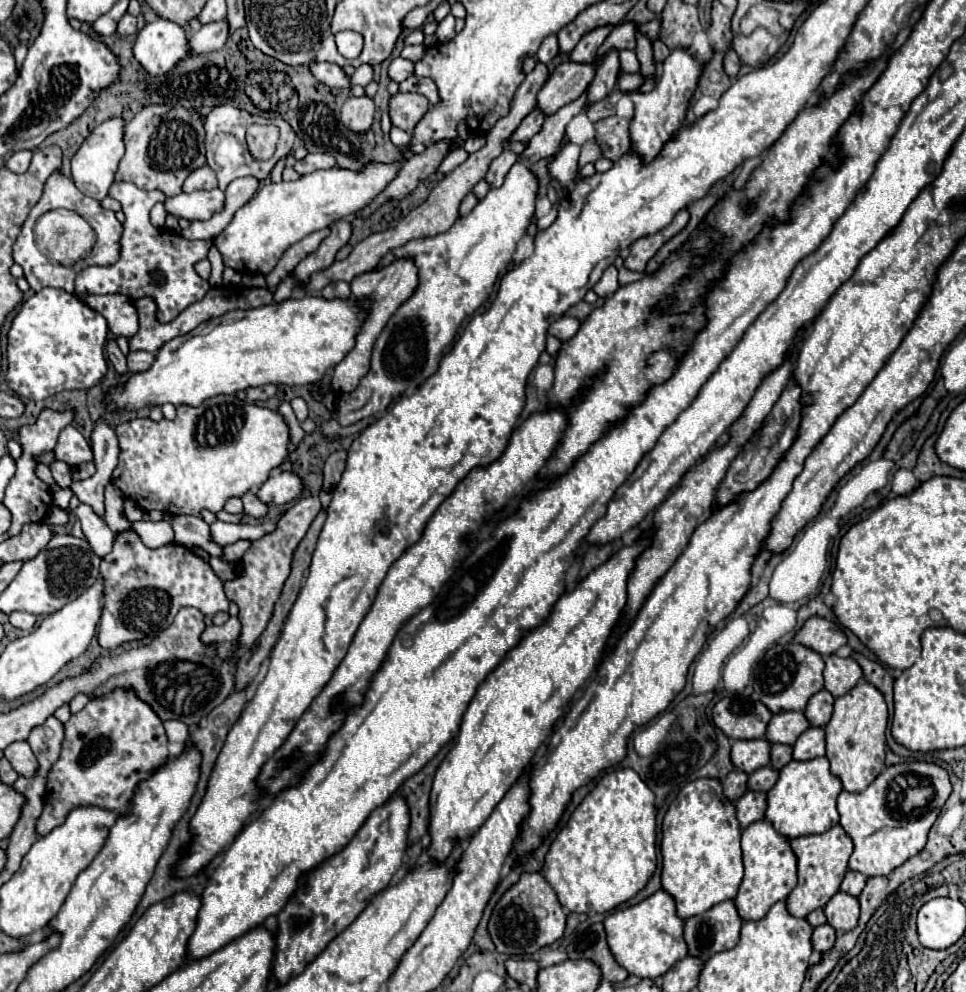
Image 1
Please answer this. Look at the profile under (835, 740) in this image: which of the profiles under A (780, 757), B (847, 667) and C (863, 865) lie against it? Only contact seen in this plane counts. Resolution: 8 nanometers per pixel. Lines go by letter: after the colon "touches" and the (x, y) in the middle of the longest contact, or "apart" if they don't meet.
A: apart
B: touches (850, 689)
C: touches (866, 787)

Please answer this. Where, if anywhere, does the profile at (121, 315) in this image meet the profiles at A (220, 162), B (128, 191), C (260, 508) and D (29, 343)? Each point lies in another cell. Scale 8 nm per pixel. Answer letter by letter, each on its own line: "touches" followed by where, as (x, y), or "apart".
A: apart
B: touches (107, 294)
C: apart
D: touches (97, 311)

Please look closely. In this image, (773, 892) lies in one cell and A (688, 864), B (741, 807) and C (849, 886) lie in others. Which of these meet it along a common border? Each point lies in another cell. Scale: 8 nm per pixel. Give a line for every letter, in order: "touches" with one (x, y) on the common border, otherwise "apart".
A: touches (741, 863)
B: touches (752, 823)
C: apart

